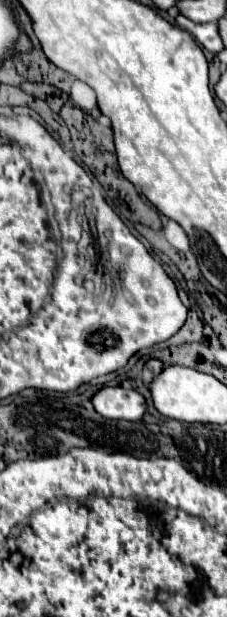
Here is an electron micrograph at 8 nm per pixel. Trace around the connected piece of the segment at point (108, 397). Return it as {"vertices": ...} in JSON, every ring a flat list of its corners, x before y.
{"vertices":[[103,387,91,399,95,411,107,419,139,421,145,413,145,399,123,387]]}

